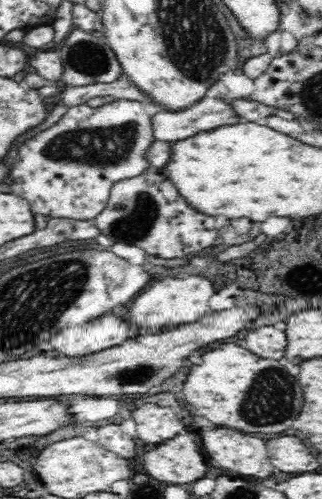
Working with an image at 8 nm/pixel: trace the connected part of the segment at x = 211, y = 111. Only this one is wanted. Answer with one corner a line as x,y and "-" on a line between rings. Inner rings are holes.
210,94
198,100
195,104
183,108
183,110
164,110
161,108
151,116
151,131
153,131
155,140
175,142
175,140
189,138
189,136
193,136
193,134
201,130
213,130
213,128
223,126
223,124
237,124
243,121
245,120
239,119
235,115
235,111
229,107
229,100

